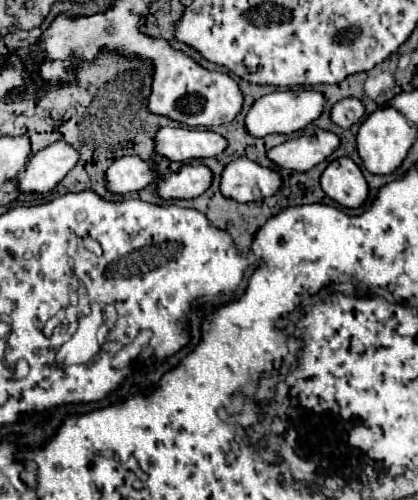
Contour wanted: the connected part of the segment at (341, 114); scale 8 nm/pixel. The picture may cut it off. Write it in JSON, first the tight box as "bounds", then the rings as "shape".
{"bounds":[331,98,365,128],"shape":[[[343,98],[331,108],[331,122],[335,122],[339,128],[349,128],[363,116],[365,108],[361,100],[357,98]]]}

